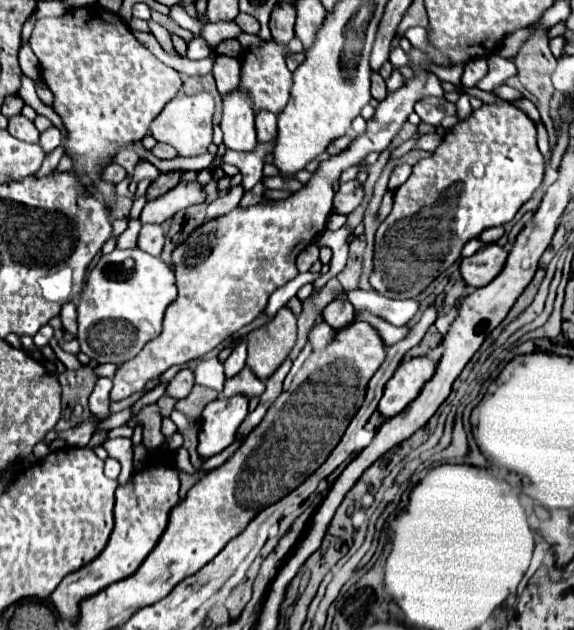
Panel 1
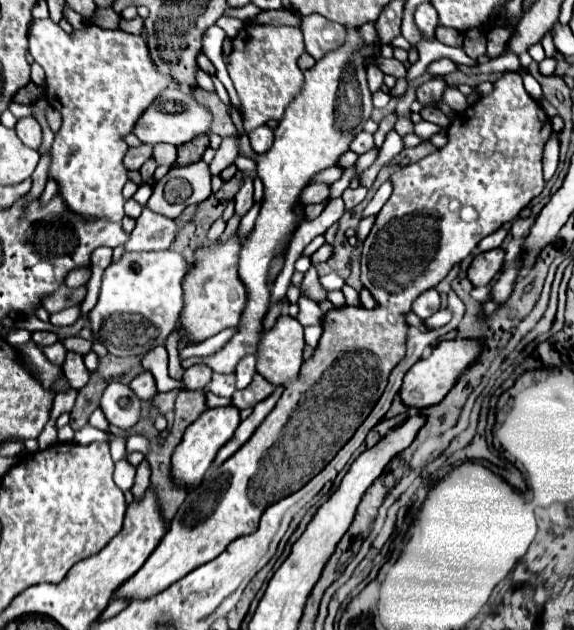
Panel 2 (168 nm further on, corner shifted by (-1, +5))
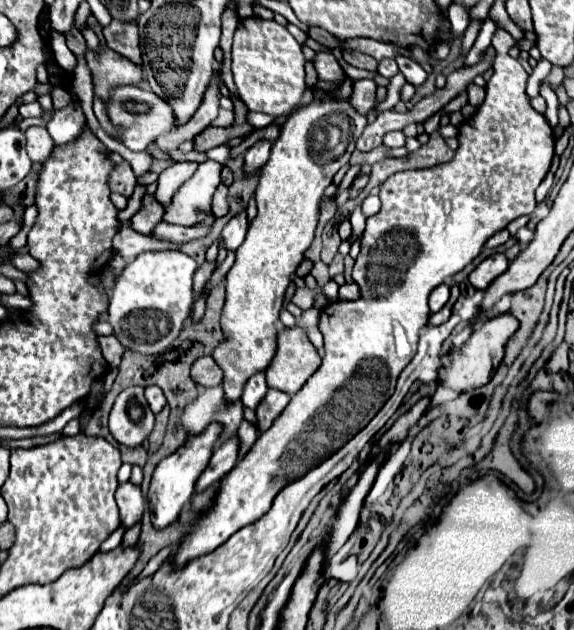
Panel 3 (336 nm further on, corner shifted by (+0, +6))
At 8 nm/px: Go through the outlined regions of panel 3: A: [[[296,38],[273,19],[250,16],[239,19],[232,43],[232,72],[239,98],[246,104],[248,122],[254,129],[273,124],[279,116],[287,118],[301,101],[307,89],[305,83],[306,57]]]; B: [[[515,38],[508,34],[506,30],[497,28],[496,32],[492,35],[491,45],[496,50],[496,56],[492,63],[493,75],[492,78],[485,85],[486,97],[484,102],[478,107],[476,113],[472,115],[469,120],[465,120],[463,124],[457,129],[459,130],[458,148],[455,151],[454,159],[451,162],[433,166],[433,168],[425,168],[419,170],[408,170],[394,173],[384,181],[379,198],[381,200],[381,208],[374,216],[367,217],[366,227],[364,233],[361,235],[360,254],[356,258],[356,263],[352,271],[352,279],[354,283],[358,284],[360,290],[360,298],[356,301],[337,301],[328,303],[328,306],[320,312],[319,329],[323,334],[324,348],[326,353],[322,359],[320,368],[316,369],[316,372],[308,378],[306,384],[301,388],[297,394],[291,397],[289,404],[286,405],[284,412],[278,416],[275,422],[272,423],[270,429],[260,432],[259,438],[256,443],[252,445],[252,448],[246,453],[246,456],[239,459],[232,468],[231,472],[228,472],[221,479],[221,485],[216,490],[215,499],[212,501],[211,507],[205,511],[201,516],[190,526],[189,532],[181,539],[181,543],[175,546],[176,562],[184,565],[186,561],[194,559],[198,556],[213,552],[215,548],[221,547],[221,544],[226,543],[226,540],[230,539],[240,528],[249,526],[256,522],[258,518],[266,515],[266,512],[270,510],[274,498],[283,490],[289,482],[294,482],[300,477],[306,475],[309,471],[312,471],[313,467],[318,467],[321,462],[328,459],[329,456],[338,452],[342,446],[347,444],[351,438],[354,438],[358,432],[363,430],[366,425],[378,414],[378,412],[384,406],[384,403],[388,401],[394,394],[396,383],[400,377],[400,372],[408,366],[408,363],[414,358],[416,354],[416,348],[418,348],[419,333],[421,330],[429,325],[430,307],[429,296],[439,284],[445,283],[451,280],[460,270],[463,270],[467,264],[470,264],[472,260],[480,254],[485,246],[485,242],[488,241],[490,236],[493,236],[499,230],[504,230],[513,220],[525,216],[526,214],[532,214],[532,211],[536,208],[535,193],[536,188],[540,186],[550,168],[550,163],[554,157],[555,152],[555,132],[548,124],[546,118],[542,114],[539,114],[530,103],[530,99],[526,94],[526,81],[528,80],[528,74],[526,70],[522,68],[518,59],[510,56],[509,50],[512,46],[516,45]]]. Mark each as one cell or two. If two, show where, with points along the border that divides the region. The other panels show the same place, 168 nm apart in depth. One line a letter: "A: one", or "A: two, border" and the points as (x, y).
A: two, border (249, 111), (264, 111), (276, 117)
B: one

